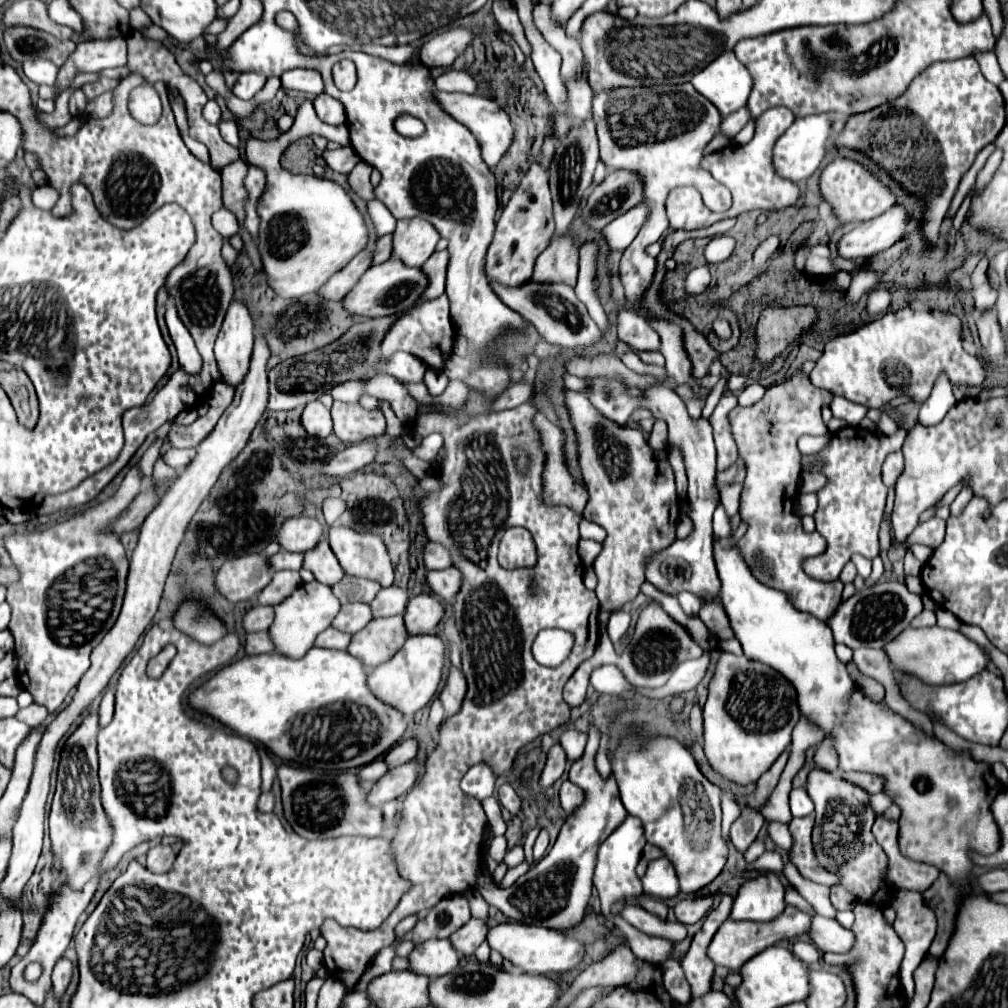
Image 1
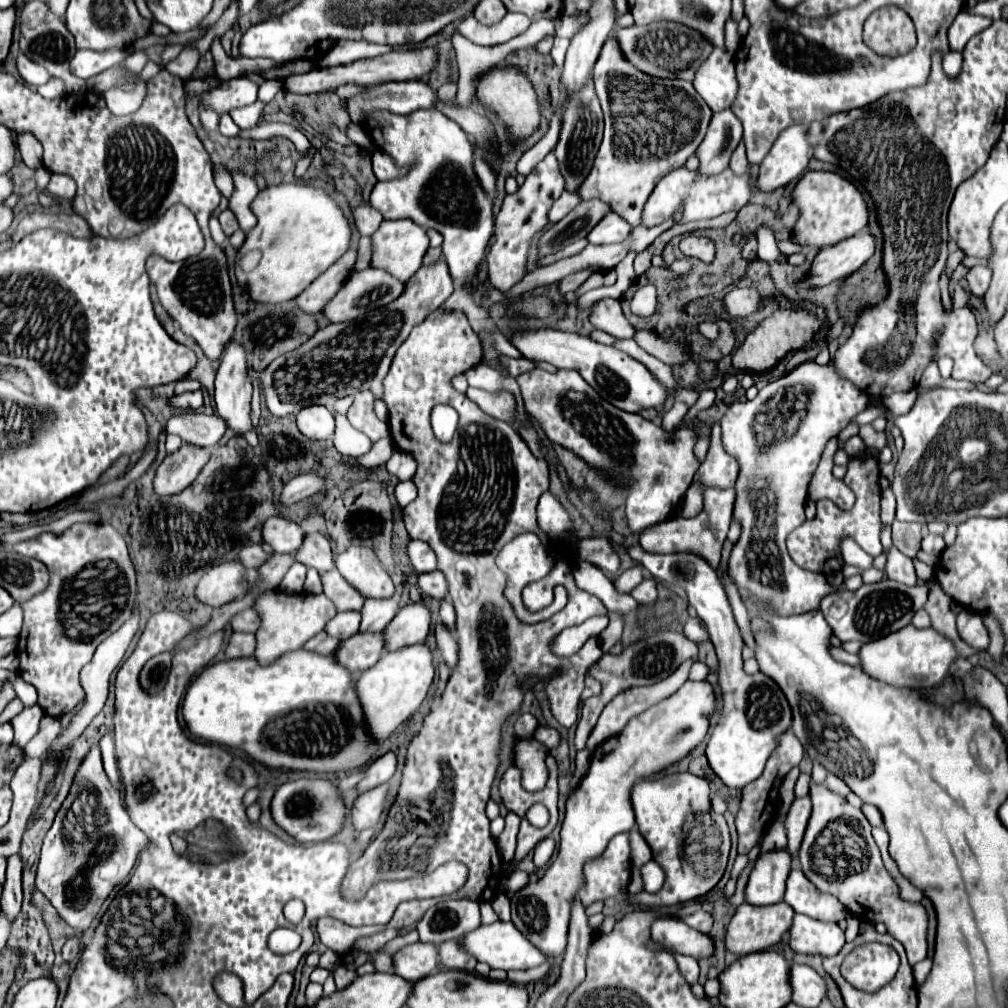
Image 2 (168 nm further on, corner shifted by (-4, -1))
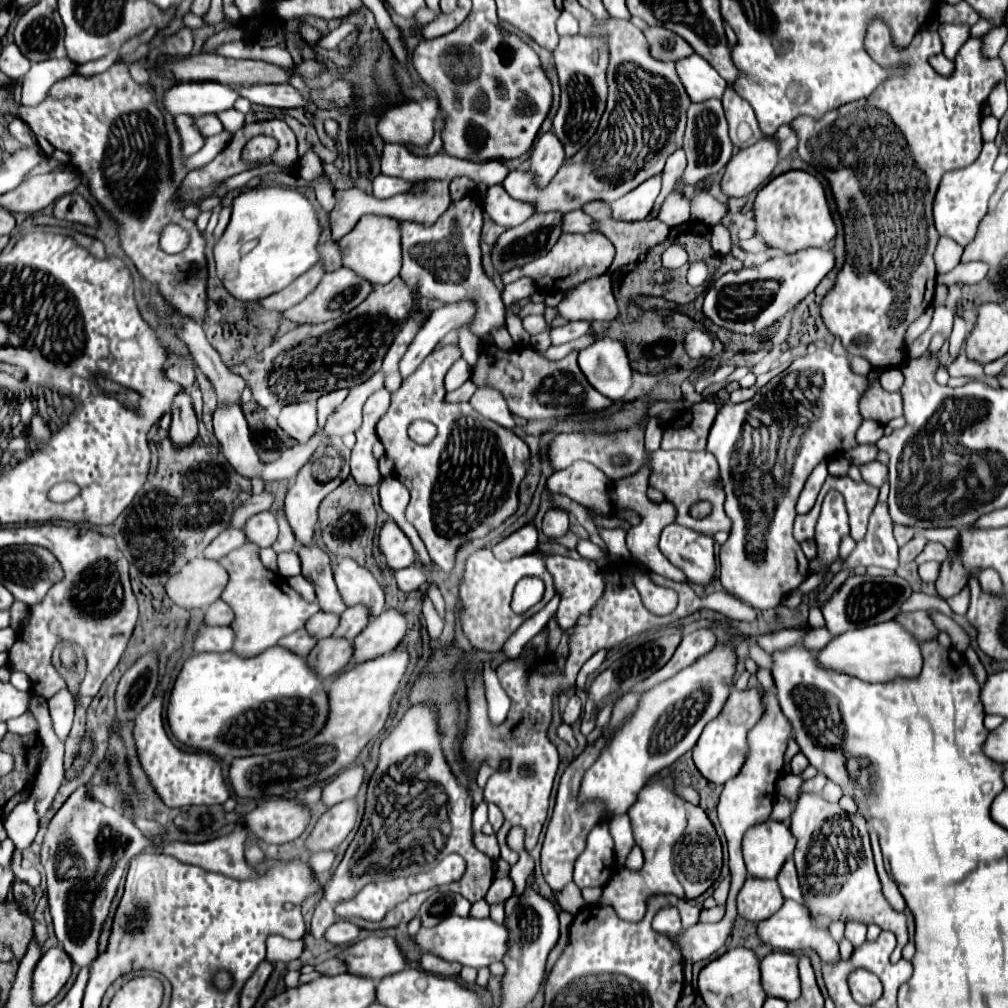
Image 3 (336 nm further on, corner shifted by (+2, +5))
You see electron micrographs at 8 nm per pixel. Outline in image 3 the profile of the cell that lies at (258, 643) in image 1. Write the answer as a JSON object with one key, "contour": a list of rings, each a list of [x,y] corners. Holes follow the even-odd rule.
{"contour":[[[202,627],[198,633],[198,639],[194,643],[196,653],[204,651],[214,651],[214,653],[224,653],[230,651],[234,645],[234,631],[232,627]]]}

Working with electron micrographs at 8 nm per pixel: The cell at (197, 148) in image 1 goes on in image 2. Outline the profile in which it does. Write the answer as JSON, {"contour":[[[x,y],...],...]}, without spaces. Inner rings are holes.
{"contour":[[[220,169],[220,171],[214,171],[214,179],[216,179],[216,187],[222,191],[222,195],[226,199],[232,197],[234,193],[234,181],[230,177],[230,173],[226,169]]]}

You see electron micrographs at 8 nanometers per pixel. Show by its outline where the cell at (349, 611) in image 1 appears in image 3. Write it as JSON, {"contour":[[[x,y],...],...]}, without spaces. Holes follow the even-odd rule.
{"contour":[[[318,611],[316,615],[312,615],[306,623],[306,629],[312,637],[316,639],[324,639],[324,637],[330,637],[336,627],[340,623],[340,617],[334,615],[334,613],[326,613],[326,611]]]}

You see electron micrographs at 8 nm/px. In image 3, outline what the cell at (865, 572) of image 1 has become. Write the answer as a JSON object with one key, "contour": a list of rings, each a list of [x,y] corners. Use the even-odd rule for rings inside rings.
{"contour":[[[828,491],[822,503],[822,513],[816,525],[816,545],[818,545],[818,557],[812,563],[812,573],[820,571],[822,567],[828,567],[840,551],[842,539],[850,535],[848,525],[848,513],[844,507],[844,499],[836,491]]]}

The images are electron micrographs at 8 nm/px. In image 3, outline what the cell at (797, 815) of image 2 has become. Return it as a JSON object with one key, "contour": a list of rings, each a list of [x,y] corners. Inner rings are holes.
{"contour":[[[782,775],[780,781],[778,781],[778,793],[794,803],[800,795],[802,783],[804,783],[804,779],[798,777],[798,775]]]}

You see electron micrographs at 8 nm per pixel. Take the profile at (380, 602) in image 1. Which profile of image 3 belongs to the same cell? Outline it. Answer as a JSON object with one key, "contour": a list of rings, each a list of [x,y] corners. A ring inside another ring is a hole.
{"contour":[[[354,605],[348,607],[342,615],[340,615],[340,627],[336,629],[336,635],[346,637],[346,639],[354,639],[360,631],[364,631],[364,627],[370,623],[370,611],[364,605]]]}

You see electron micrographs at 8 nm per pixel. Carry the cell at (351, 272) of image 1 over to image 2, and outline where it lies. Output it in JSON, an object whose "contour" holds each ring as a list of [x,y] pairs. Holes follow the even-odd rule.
{"contour":[[[348,249],[330,269],[326,269],[326,273],[322,273],[320,277],[316,277],[306,289],[304,293],[300,293],[294,303],[300,309],[306,309],[306,313],[320,313],[322,307],[340,291],[340,287],[344,285],[346,277],[352,271],[356,253],[354,249]]]}

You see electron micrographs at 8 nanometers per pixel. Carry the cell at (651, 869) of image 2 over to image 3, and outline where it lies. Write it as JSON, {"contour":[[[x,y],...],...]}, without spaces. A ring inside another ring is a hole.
{"contour":[[[636,845],[632,851],[630,851],[630,855],[628,855],[628,859],[626,859],[626,869],[632,869],[632,871],[640,871],[642,869],[642,865],[644,865],[644,857],[642,857],[642,851],[640,851],[640,847]]]}

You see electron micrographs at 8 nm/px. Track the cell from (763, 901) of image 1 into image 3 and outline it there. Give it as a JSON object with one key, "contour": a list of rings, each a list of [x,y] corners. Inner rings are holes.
{"contour":[[[766,821],[760,827],[752,827],[742,843],[748,875],[754,879],[776,879],[794,845],[796,839],[782,823]]]}

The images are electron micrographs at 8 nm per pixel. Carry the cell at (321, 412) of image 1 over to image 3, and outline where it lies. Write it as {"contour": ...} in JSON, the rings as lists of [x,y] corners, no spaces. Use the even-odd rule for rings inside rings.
{"contour":[[[308,401],[308,403],[292,403],[282,407],[278,423],[290,437],[294,437],[300,443],[306,443],[318,429],[316,403]]]}

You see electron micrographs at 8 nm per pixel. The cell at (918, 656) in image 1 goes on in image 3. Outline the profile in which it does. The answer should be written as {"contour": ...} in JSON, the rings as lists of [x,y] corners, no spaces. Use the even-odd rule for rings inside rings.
{"contour":[[[880,623],[880,627],[864,627],[864,631],[848,631],[836,637],[818,653],[824,667],[858,677],[868,683],[884,683],[896,677],[918,677],[922,669],[920,641],[900,623]]]}

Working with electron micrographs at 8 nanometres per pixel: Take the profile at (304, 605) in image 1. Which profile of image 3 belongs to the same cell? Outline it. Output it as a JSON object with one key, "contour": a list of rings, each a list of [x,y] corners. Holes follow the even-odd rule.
{"contour":[[[246,543],[240,551],[228,553],[220,565],[228,571],[230,581],[222,591],[222,601],[226,601],[236,619],[232,621],[232,629],[236,631],[236,647],[234,651],[240,657],[256,657],[268,647],[278,645],[278,641],[306,625],[306,621],[320,611],[318,603],[308,603],[302,599],[284,577],[264,569],[258,557],[258,545]]]}

